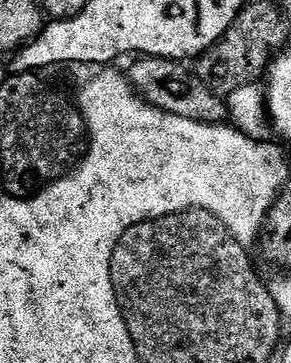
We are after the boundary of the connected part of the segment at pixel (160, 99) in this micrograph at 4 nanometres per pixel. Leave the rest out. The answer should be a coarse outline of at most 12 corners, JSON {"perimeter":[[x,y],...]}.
{"perimeter":[[142,56],[130,85],[161,112],[205,124],[227,119],[227,101],[185,63]]}

